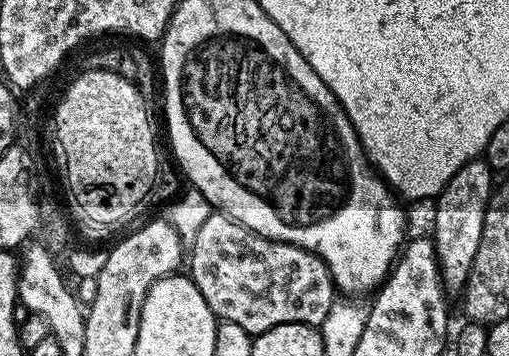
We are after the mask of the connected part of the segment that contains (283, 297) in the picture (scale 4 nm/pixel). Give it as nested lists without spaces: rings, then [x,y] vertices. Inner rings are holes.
[[[213,213],[206,217],[198,237],[194,237],[190,244],[190,263],[191,259],[190,278],[198,293],[202,293],[206,305],[210,305],[212,314],[217,320],[234,321],[234,325],[242,325],[242,329],[246,329],[253,337],[287,323],[306,323],[310,327],[319,328],[326,321],[338,295],[332,274],[315,253],[293,243],[262,237],[223,213]]]

